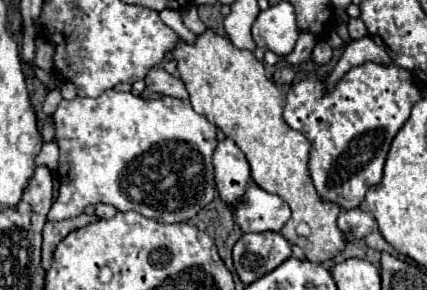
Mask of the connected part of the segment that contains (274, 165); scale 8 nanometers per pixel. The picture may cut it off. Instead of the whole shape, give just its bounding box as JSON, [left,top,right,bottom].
[173,29,347,263]

